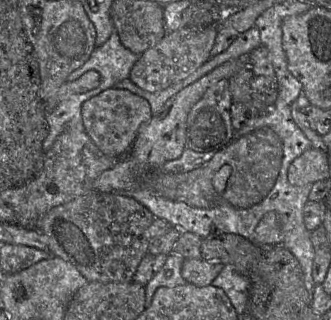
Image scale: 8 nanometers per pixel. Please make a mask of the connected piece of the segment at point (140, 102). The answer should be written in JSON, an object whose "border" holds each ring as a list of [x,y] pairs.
{"border":[[[109,88],[82,105],[85,132],[107,156],[118,160],[132,147],[142,125],[152,118],[149,103],[128,90]]]}

